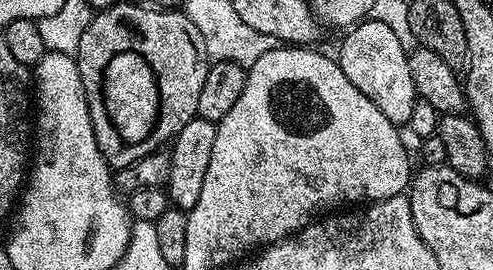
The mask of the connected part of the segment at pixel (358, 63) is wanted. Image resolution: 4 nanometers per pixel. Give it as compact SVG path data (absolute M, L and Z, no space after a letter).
M369 17L354 24L343 35L346 36L336 58L340 69L344 69L344 77L348 77L348 81L352 81L352 85L356 85L356 89L360 89L360 93L364 93L364 97L368 97L388 121L396 125L409 124L414 103L419 97L412 85L409 54L400 45L399 38L383 22Z

